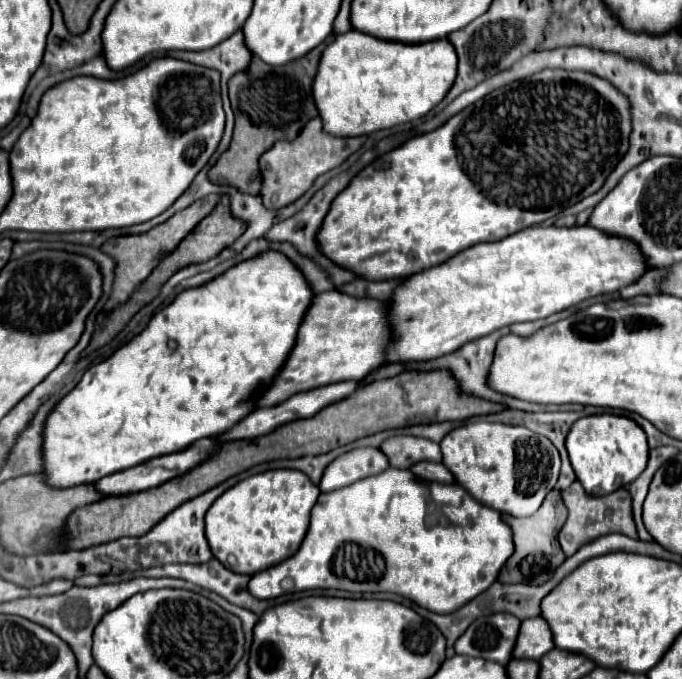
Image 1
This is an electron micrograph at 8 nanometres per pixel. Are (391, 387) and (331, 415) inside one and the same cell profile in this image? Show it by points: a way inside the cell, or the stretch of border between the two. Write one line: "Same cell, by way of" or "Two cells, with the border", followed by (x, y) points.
Same cell, by way of (361, 400)

